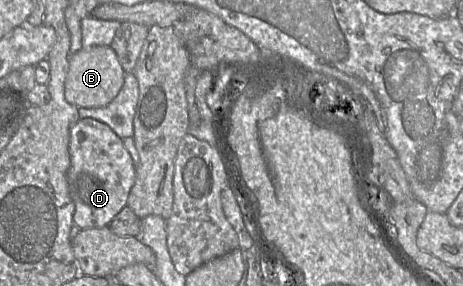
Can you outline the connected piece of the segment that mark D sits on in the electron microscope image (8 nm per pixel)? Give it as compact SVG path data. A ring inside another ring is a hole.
M83 118L70 129L69 194L75 204L73 222L79 229L107 227L127 206L136 179L136 165L123 140L105 123Z

